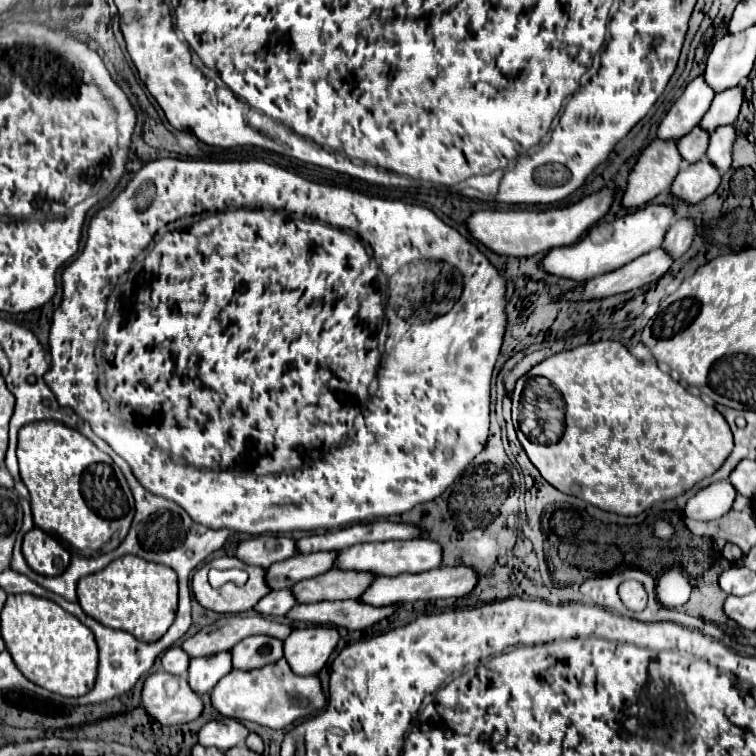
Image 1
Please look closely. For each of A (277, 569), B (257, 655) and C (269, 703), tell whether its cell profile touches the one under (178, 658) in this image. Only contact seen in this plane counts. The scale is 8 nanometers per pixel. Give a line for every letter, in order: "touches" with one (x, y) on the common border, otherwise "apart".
A: apart
B: apart
C: apart

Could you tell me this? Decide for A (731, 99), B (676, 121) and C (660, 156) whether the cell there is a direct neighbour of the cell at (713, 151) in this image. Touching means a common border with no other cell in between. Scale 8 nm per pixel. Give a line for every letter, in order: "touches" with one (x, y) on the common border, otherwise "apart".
A: touches (721, 125)
B: apart
C: apart

